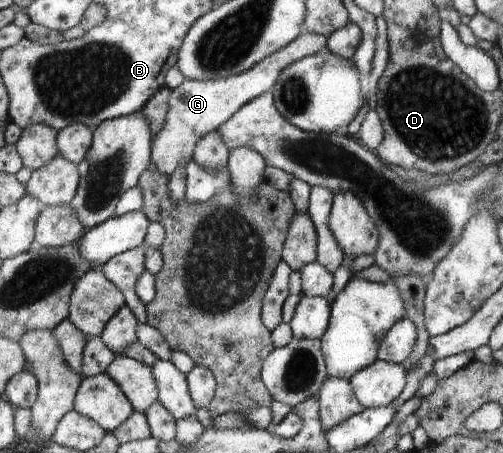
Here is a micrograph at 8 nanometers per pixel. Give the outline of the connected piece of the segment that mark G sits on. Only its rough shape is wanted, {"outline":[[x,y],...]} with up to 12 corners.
{"outline":[[305,31],[245,74],[172,90],[152,162],[171,178],[201,138],[327,46]]}

